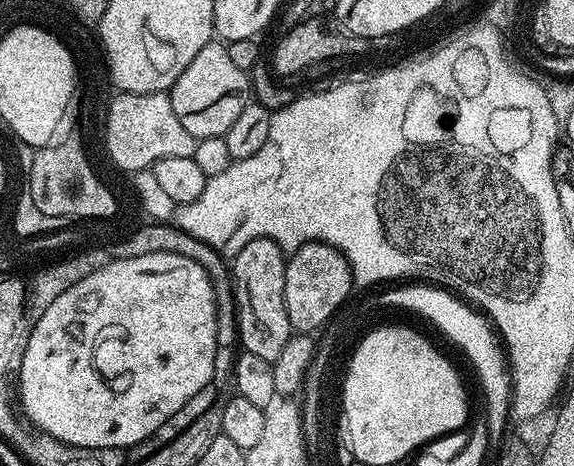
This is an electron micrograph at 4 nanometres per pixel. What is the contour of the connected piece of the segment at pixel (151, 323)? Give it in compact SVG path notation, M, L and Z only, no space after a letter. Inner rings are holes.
M149 252L149 256L133 256L132 258L111 258L104 266L89 272L73 288L61 292L49 308L35 322L31 334L27 338L27 346L21 351L19 359L19 373L17 375L17 398L23 401L22 413L31 417L35 426L40 426L47 438L63 441L67 445L85 448L119 448L124 449L138 444L161 428L177 408L182 408L186 402L193 400L201 388L212 385L211 377L215 374L215 353L220 352L221 345L218 338L218 320L215 311L215 297L213 284L197 264L197 260L189 260L189 256L175 256L173 252Z

